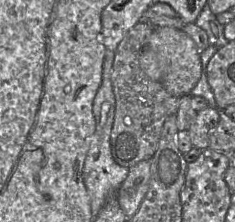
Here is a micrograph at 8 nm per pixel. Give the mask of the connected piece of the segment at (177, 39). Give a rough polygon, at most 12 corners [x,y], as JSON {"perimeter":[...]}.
{"perimeter":[[182,28],[153,30],[139,55],[173,96],[201,78],[200,51]]}

